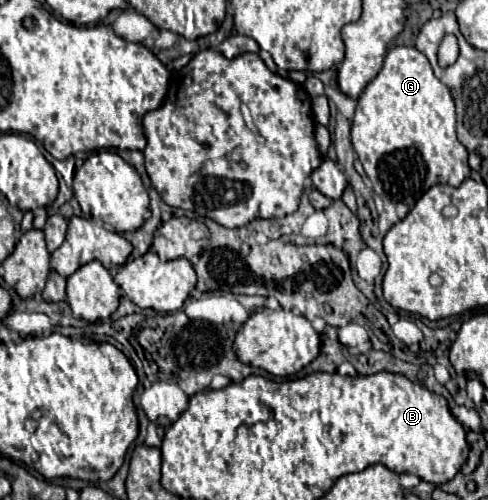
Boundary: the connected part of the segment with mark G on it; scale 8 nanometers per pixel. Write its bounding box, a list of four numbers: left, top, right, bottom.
[351,46,469,208]

